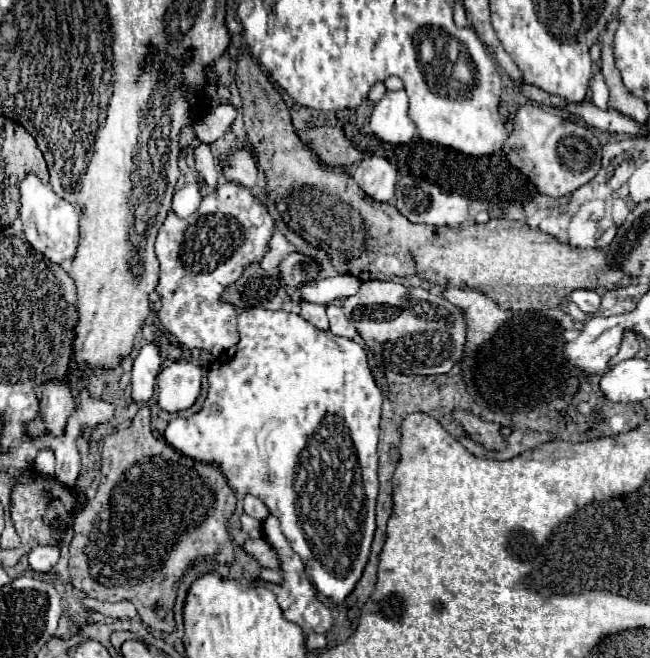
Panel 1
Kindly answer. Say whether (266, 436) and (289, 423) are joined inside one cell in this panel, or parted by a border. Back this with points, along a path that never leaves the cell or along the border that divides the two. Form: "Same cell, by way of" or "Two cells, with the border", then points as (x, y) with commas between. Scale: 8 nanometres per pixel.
Same cell, by way of (278, 433)

